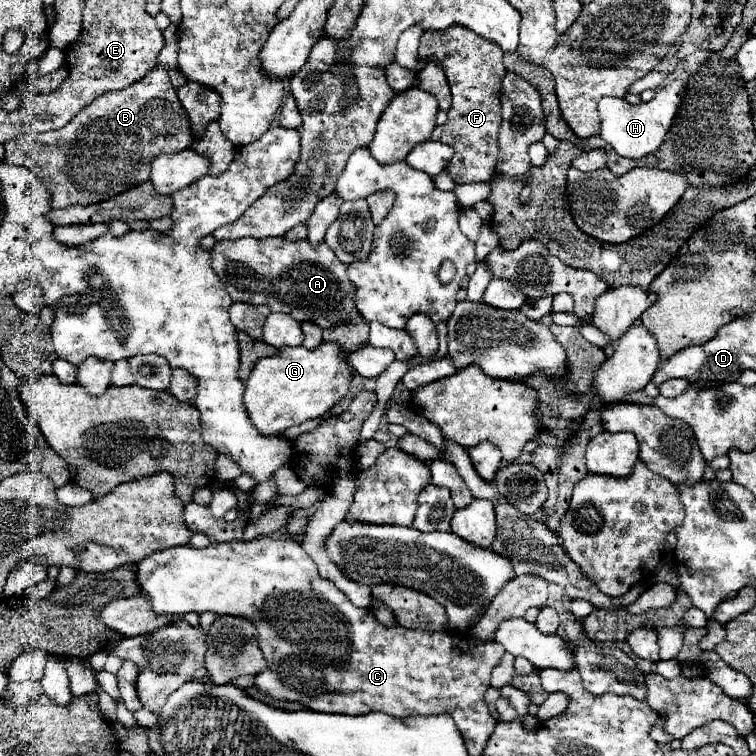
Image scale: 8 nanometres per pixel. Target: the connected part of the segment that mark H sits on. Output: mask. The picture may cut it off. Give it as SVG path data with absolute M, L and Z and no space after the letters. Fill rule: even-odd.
M693 74L685 80L671 80L667 86L659 88L655 92L655 98L647 104L629 104L625 98L601 98L599 100L599 118L601 118L601 132L599 136L611 144L611 148L619 154L619 156L625 156L625 158L643 158L645 154L651 154L655 152L667 132L671 130L671 124L675 120L675 114L679 110L679 104L683 102L683 96L685 96L685 90L689 86L689 80L693 78Z

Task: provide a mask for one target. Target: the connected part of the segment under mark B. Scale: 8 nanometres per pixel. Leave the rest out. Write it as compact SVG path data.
M165 44L157 56L155 68L147 76L119 92L107 92L79 110L79 114L63 128L51 132L31 134L25 132L15 140L5 144L5 164L29 168L47 188L51 208L65 208L71 204L95 204L107 198L113 198L137 184L143 184L151 176L151 162L159 154L179 152L193 144L195 136L191 122L183 106L179 104L177 90L169 82L169 70L177 66L177 44Z

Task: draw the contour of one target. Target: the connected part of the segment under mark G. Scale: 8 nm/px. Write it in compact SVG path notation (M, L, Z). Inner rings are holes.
M323 342L315 350L303 346L281 348L277 356L261 358L247 382L243 404L253 426L263 436L281 436L287 428L321 418L349 390L353 368L337 358L337 346Z

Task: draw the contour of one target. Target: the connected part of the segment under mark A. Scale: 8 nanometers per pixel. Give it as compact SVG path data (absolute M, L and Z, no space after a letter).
M239 238L239 240L223 240L217 242L211 250L211 266L215 274L223 280L225 288L233 302L247 302L247 304L265 304L271 312L285 312L291 314L297 322L313 322L319 328L333 328L339 324L359 324L363 316L355 312L355 286L347 280L347 264L339 262L335 252L321 242L313 248L307 240L289 242L285 238Z

